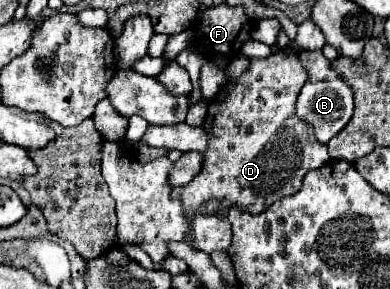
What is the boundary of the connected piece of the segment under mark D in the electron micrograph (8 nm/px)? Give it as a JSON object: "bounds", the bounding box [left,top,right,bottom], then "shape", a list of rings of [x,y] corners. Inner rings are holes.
{"bounds":[172,48,330,254],"shape":[[[282,48],[268,58],[250,58],[248,70],[234,80],[228,80],[222,88],[232,90],[220,90],[210,102],[208,102],[208,116],[204,122],[204,130],[208,132],[208,156],[204,162],[202,172],[184,188],[178,188],[172,192],[174,198],[182,198],[184,210],[192,210],[194,218],[190,222],[190,238],[194,240],[196,250],[202,250],[206,254],[212,254],[216,250],[226,252],[232,242],[232,230],[220,216],[204,216],[198,214],[198,206],[210,198],[222,200],[222,206],[242,206],[248,212],[264,212],[270,208],[276,200],[284,196],[292,196],[302,188],[302,180],[306,172],[322,168],[330,162],[328,146],[320,144],[314,136],[314,128],[306,122],[302,122],[296,116],[296,100],[306,84],[308,70],[300,64],[298,52],[290,48]]]}

